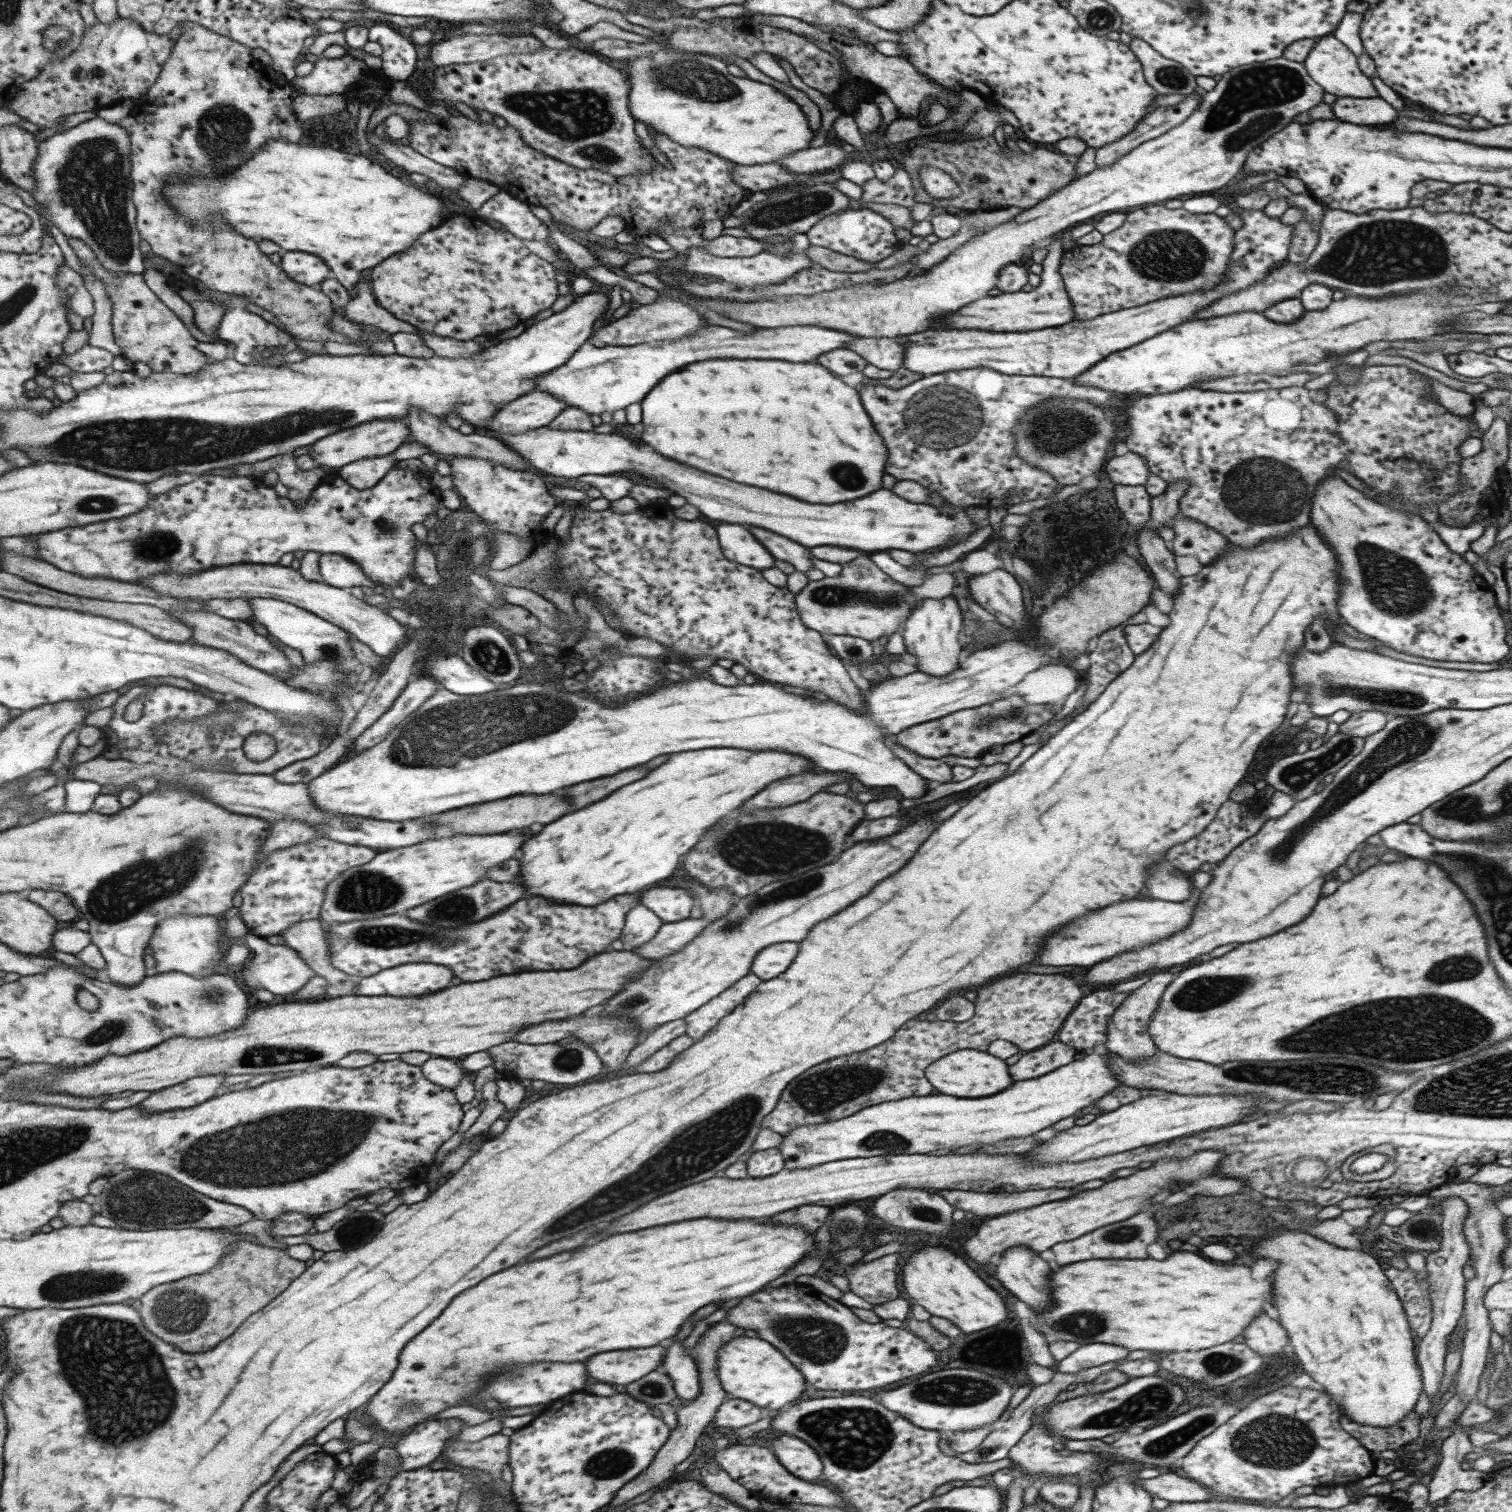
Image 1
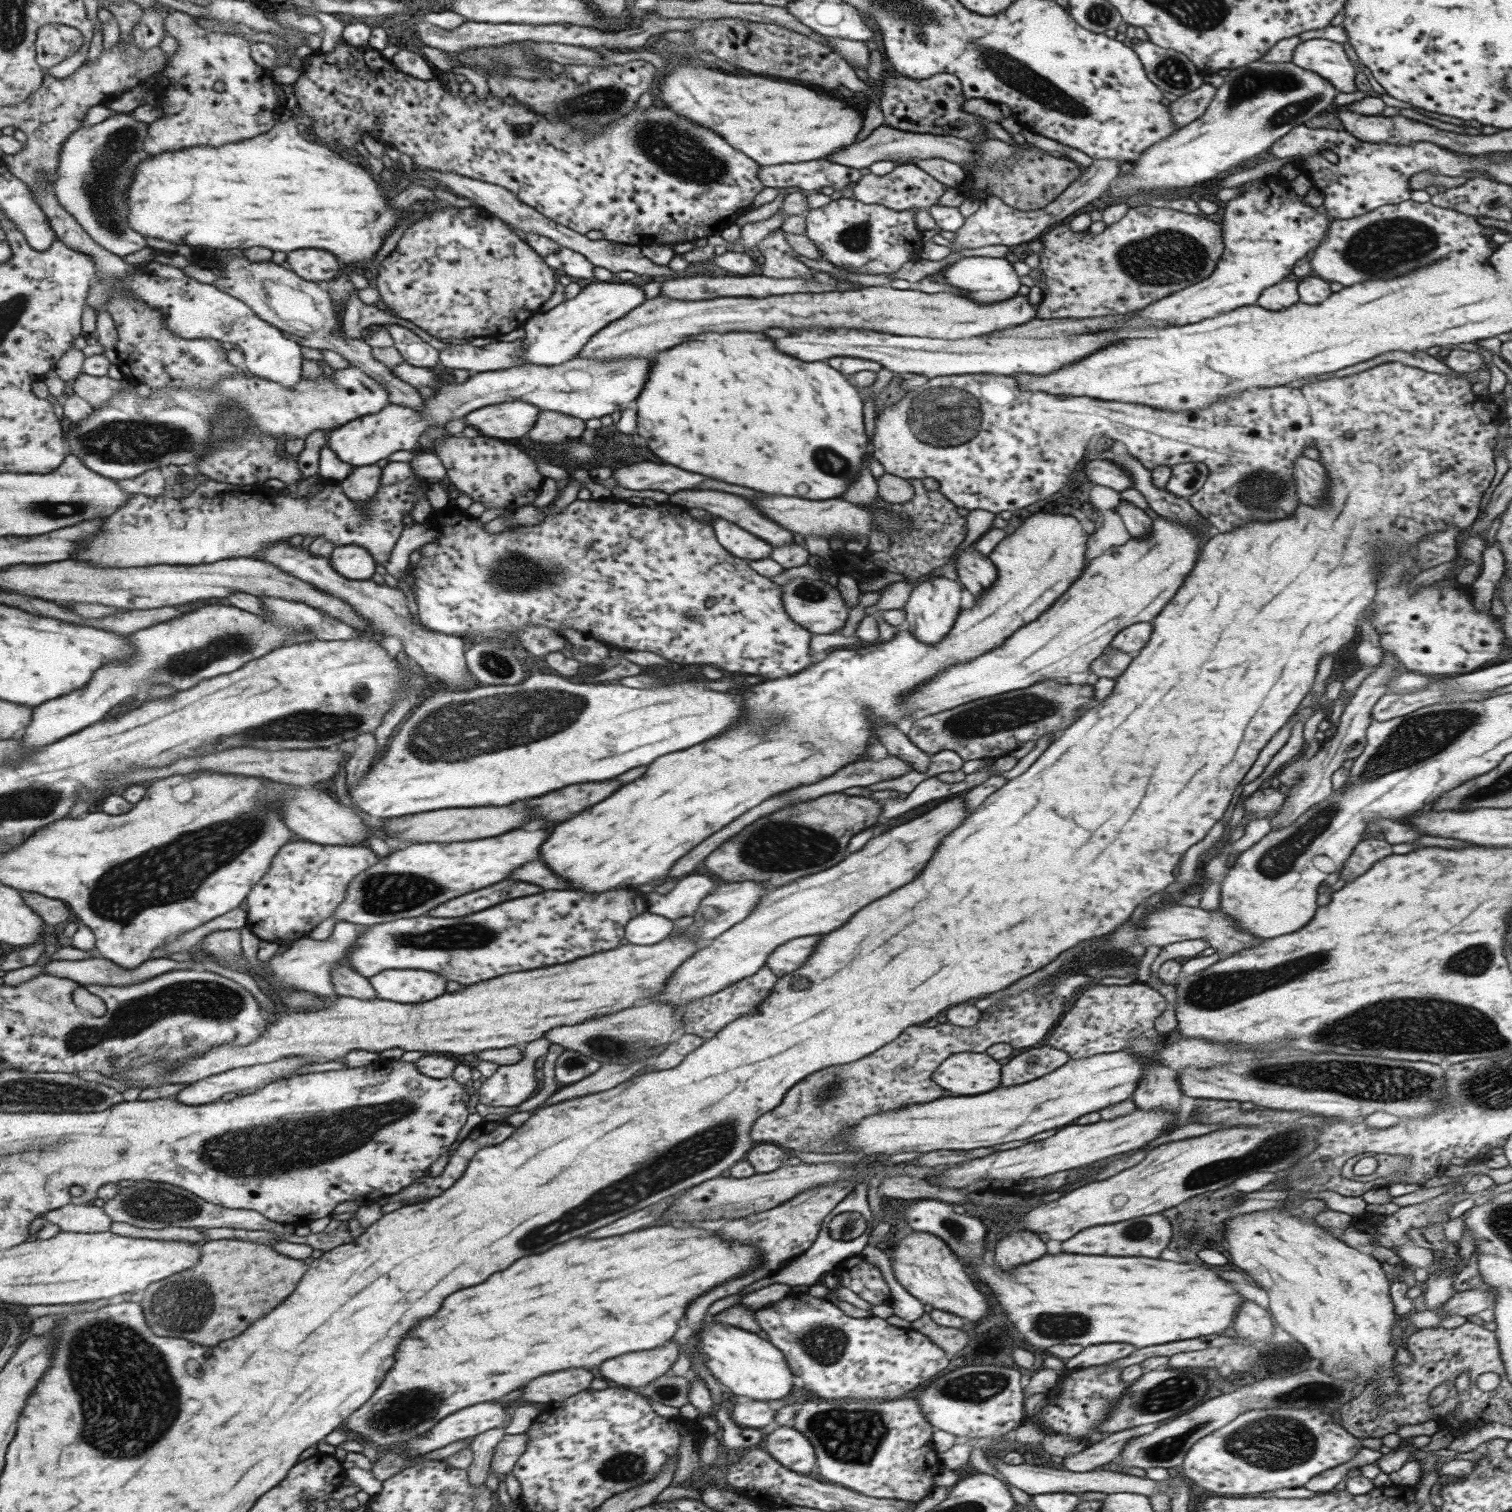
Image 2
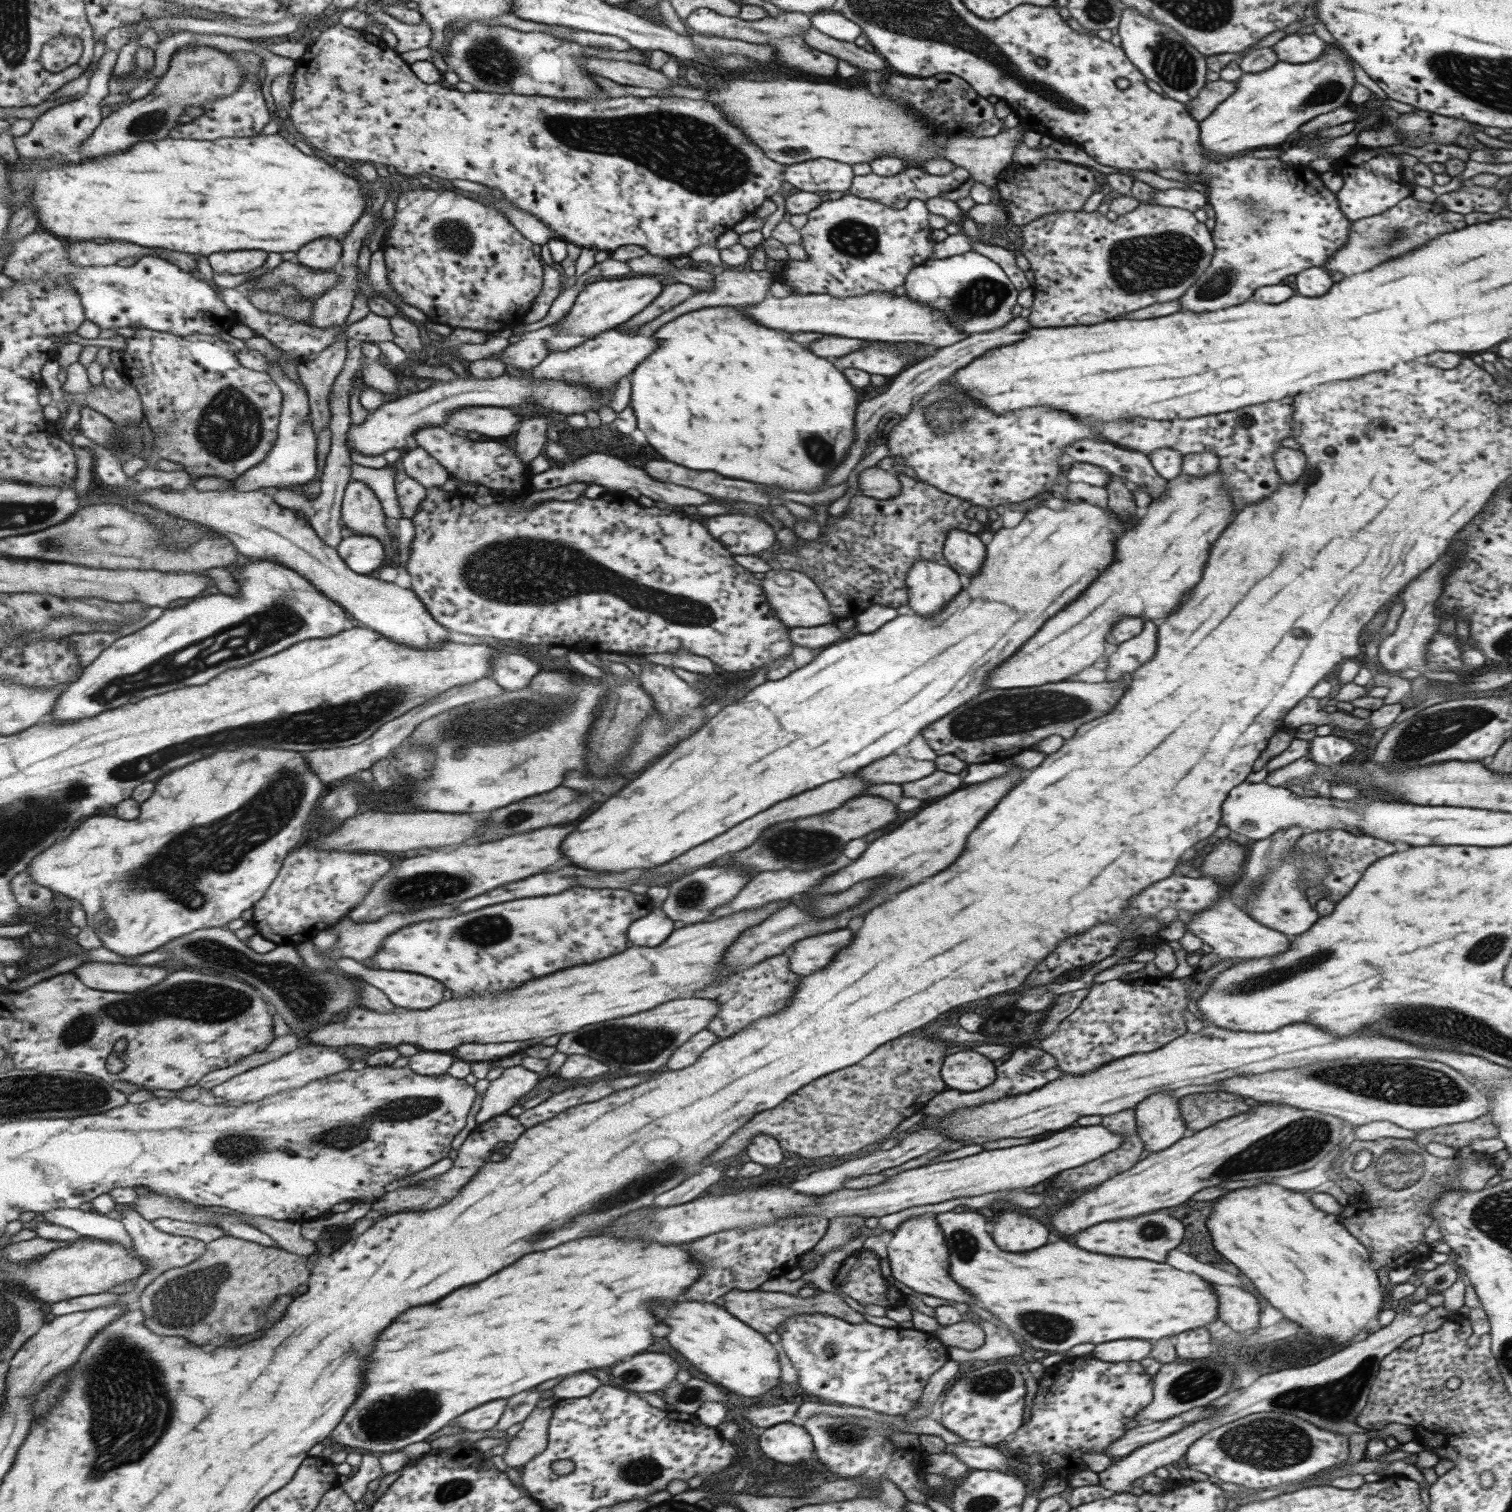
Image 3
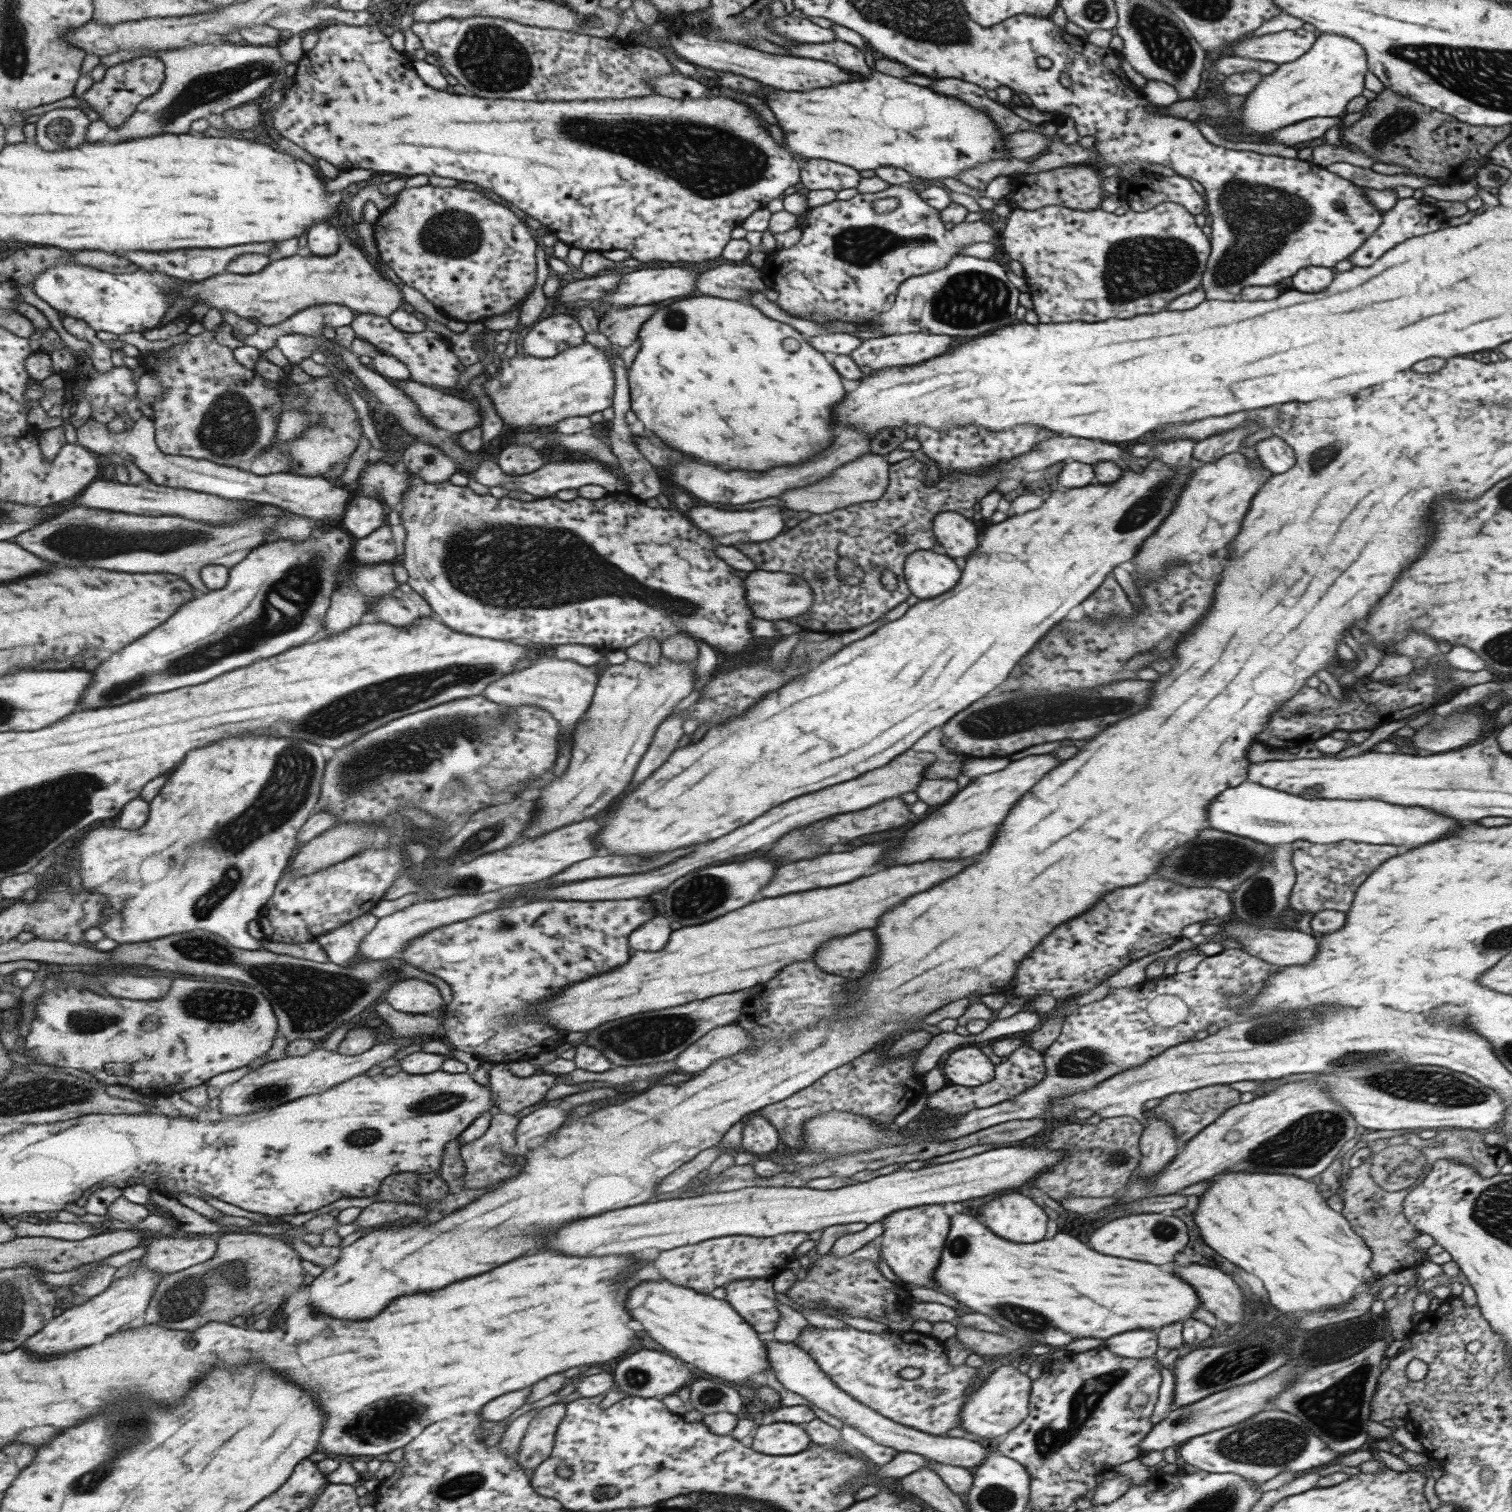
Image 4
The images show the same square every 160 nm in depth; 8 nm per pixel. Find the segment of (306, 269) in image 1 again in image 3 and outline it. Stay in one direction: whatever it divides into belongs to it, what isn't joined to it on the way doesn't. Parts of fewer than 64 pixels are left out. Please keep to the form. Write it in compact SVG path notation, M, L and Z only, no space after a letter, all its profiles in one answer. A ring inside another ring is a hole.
M319 238L297 252L298 262L317 271L333 272L339 269L344 246L335 238Z

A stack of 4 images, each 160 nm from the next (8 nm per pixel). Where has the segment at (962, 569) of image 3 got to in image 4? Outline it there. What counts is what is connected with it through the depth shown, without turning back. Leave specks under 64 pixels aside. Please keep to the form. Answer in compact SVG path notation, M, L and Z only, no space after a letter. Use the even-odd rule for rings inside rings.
M953 511L938 512L932 518L932 533L943 554L954 558L967 558L975 552L977 527L975 522Z

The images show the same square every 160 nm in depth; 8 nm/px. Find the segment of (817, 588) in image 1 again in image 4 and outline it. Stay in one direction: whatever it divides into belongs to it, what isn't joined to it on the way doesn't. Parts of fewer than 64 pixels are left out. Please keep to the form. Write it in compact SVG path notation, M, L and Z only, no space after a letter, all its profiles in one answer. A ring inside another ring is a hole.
M753 569L742 579L745 590L745 600L751 608L752 615L757 619L773 621L777 619L789 620L791 617L799 617L811 606L813 600L811 587L805 579L793 574L777 571Z

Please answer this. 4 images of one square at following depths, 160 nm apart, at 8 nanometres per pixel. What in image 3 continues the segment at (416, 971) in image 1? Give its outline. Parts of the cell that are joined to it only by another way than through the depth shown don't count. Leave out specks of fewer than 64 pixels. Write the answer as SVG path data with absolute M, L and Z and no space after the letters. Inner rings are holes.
M363 964L355 966L355 974L359 974L362 982L369 982L381 988L393 1004L411 1010L427 1010L441 1002L443 986L429 976L399 972L399 970L369 970Z

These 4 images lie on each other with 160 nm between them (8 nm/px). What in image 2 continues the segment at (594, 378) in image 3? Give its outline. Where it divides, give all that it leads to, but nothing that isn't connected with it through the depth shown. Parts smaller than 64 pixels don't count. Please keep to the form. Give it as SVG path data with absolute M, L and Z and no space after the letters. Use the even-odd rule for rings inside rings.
M870 286L843 292L793 293L786 295L753 297L719 297L702 301L683 301L659 294L645 299L639 307L621 318L609 322L598 330L582 346L576 356L597 360L617 360L649 356L653 352L671 348L683 342L685 334L699 332L761 332L766 328L856 328L873 330L895 336L919 336L921 338L981 337L993 331L1008 329L1037 319L1040 293L1023 297L1016 293L1013 298L1001 302L973 302L961 295L946 292L923 293L918 290L899 290L889 286Z

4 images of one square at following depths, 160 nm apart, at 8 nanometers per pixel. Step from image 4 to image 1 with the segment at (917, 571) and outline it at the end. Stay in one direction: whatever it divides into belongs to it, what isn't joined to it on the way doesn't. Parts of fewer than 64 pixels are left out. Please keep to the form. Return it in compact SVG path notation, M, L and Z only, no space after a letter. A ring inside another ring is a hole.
M952 595L940 599L924 598L911 609L903 624L905 653L916 658L917 672L931 675L933 678L945 678L953 670L957 670L962 658L962 649L957 641L957 632L961 628L963 616Z

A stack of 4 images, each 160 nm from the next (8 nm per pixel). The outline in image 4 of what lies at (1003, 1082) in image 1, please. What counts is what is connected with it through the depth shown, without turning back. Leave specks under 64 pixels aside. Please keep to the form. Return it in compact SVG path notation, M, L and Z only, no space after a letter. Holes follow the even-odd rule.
M969 1043L948 1052L943 1074L949 1082L961 1086L979 1086L993 1078L993 1064L973 1046L977 1045Z

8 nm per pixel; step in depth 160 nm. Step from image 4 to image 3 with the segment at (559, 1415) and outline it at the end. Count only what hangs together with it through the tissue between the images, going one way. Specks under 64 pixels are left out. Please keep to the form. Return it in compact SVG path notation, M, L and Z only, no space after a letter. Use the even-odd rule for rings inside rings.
M552 1407L533 1408L521 1422L521 1429L512 1436L505 1452L501 1455L507 1467L519 1469L533 1456L546 1449L547 1427Z

